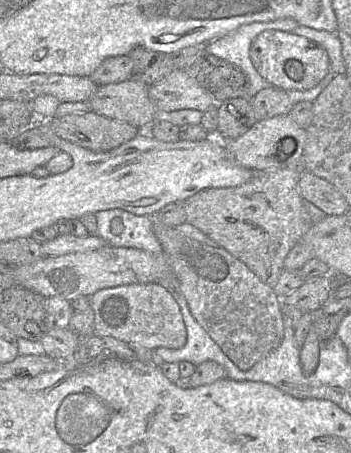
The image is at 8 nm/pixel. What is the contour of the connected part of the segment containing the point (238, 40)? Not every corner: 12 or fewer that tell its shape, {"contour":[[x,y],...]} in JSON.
{"contour":[[291,18],[242,25],[205,50],[242,70],[248,98],[273,87],[251,62],[252,41],[266,30],[293,32]]}

